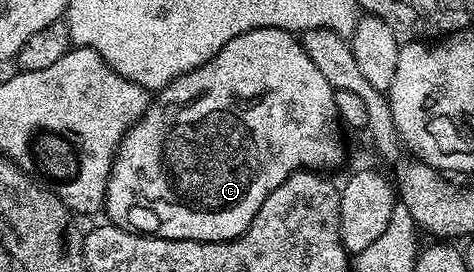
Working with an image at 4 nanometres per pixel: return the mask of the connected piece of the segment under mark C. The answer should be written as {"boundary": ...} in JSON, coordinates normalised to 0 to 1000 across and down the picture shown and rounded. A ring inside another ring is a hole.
{"boundary":[[[546,103],[530,118],[513,118],[496,132],[496,147],[479,147],[470,176],[445,221],[437,221],[416,257],[378,279],[342,331],[329,335],[316,371],[310,412],[268,489],[247,548],[247,570],[234,618],[234,647],[222,710],[219,783],[230,783],[228,813],[241,831],[255,831],[264,846],[278,846],[285,860],[319,860],[325,875],[359,875],[361,882],[411,882],[414,890],[485,890],[500,875],[530,824],[538,779],[614,647],[624,625],[658,625],[662,632],[696,632],[728,581],[728,537],[719,526],[722,467],[715,460],[705,324],[665,250],[656,206],[648,206],[641,165],[631,151],[624,121],[589,103]]]}

